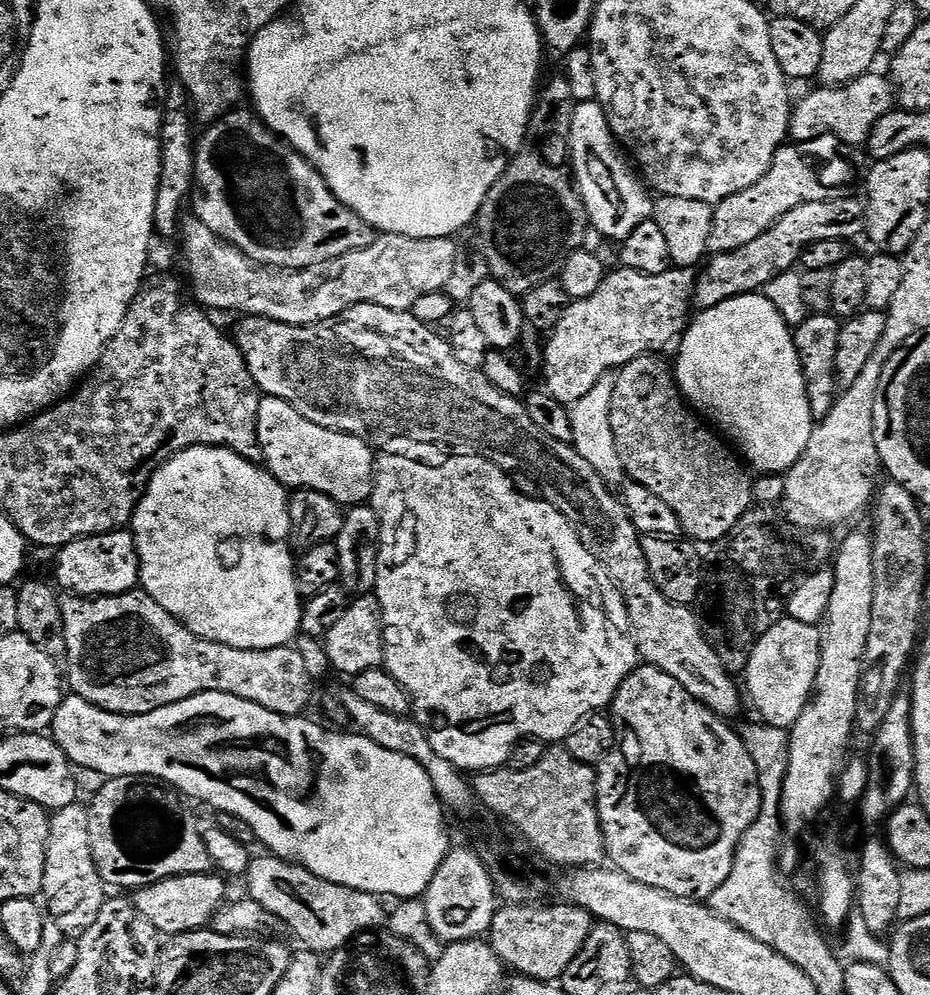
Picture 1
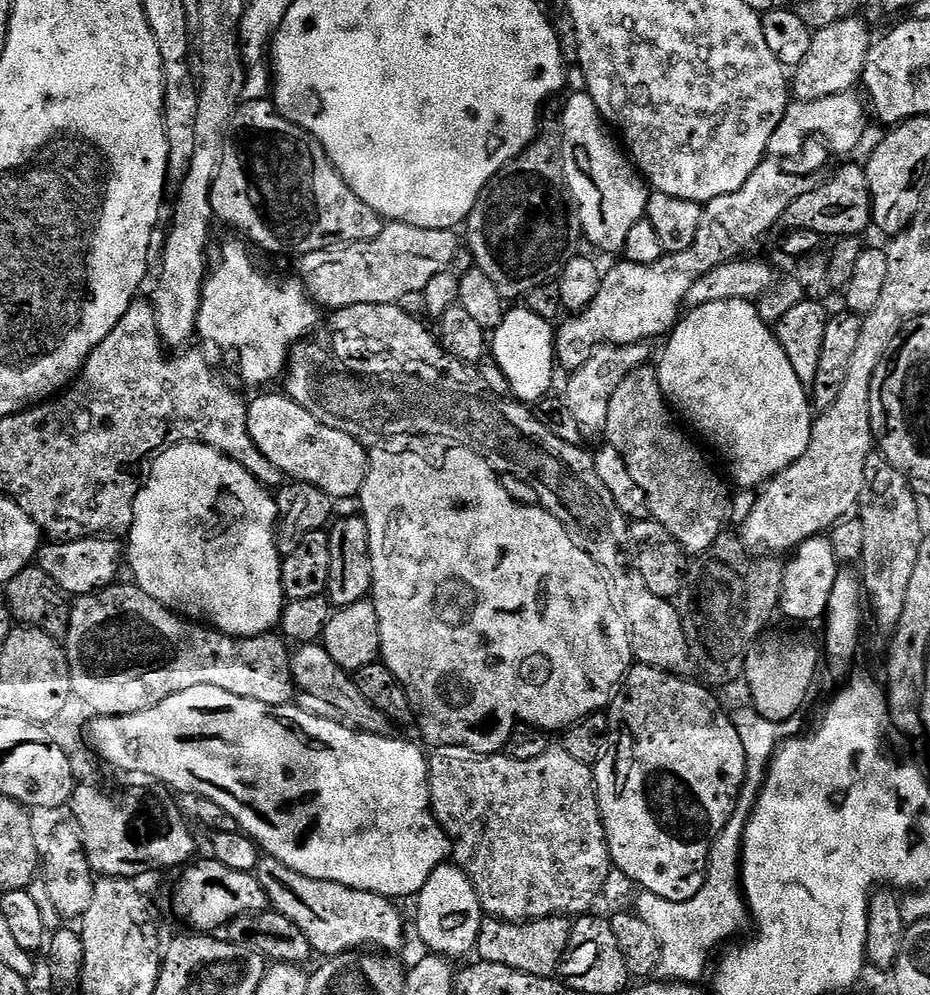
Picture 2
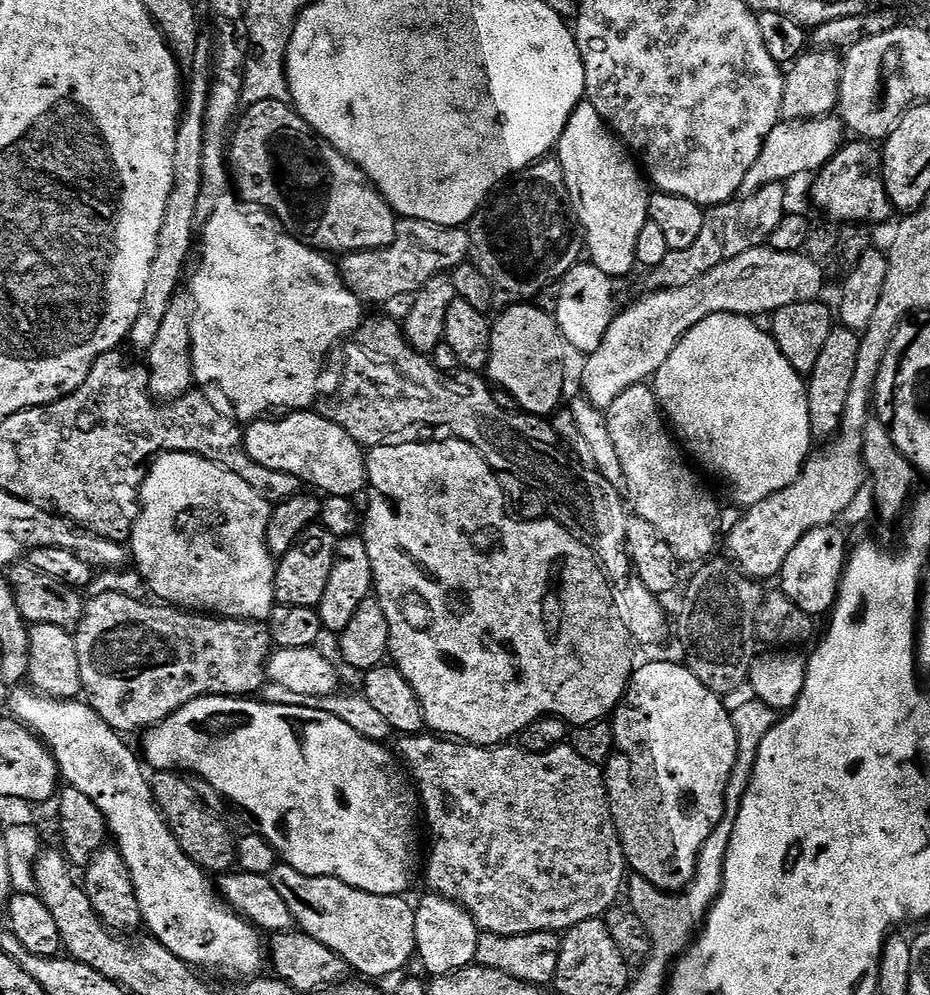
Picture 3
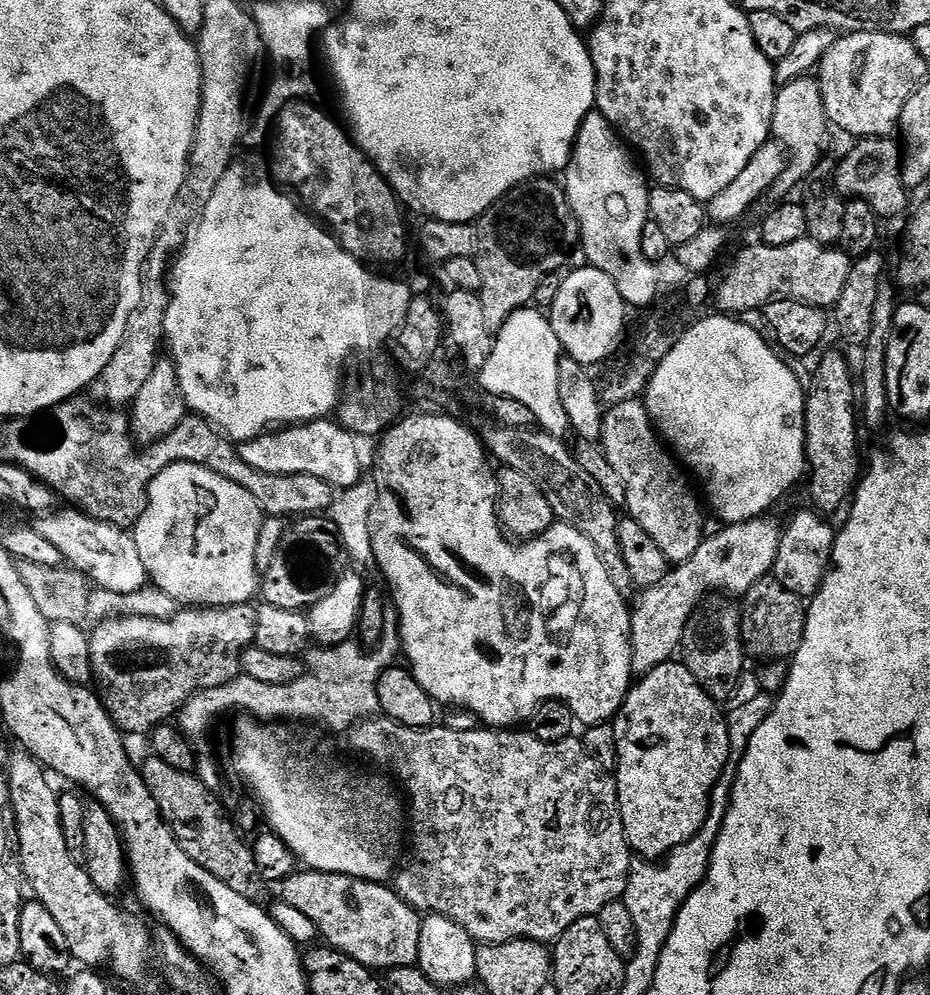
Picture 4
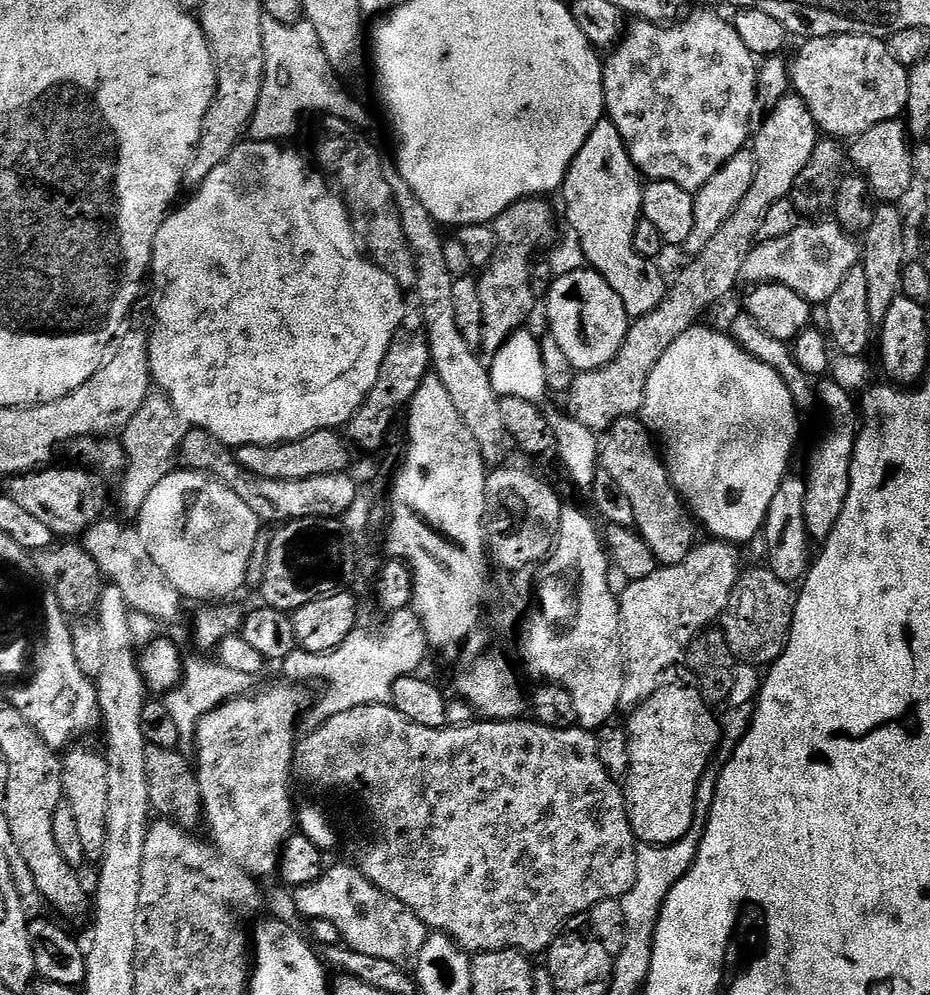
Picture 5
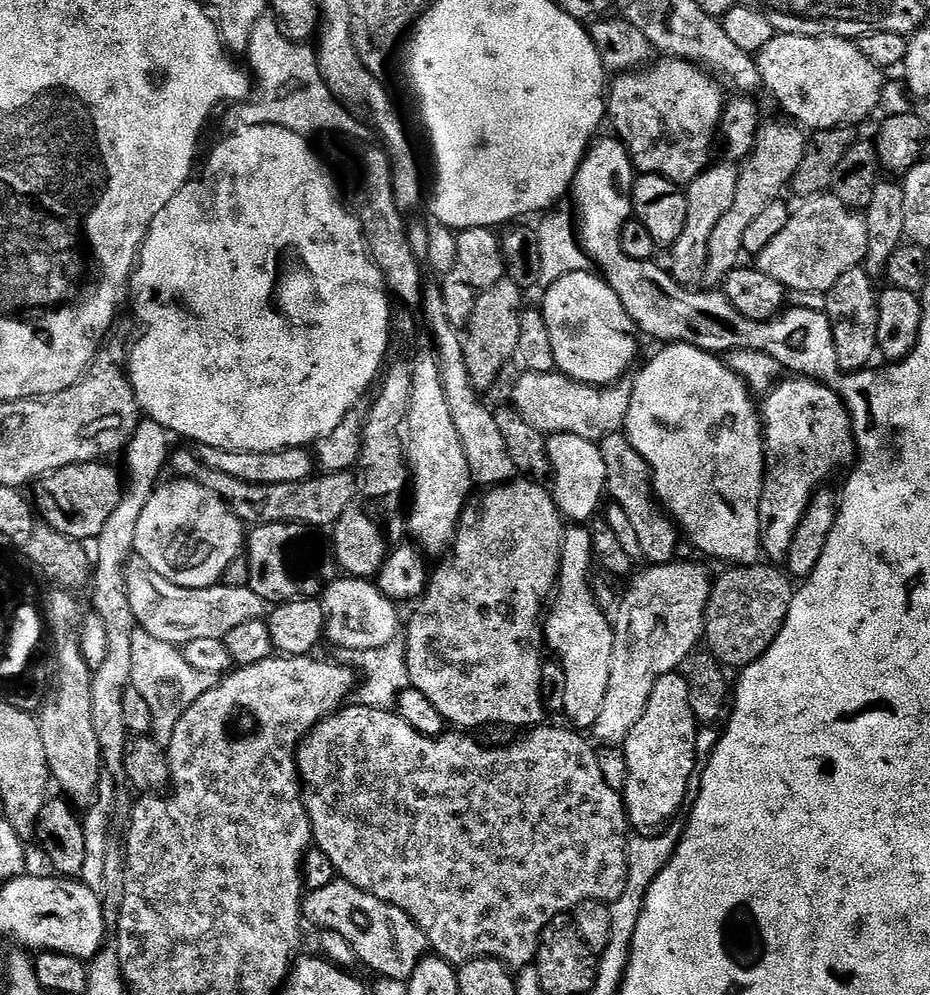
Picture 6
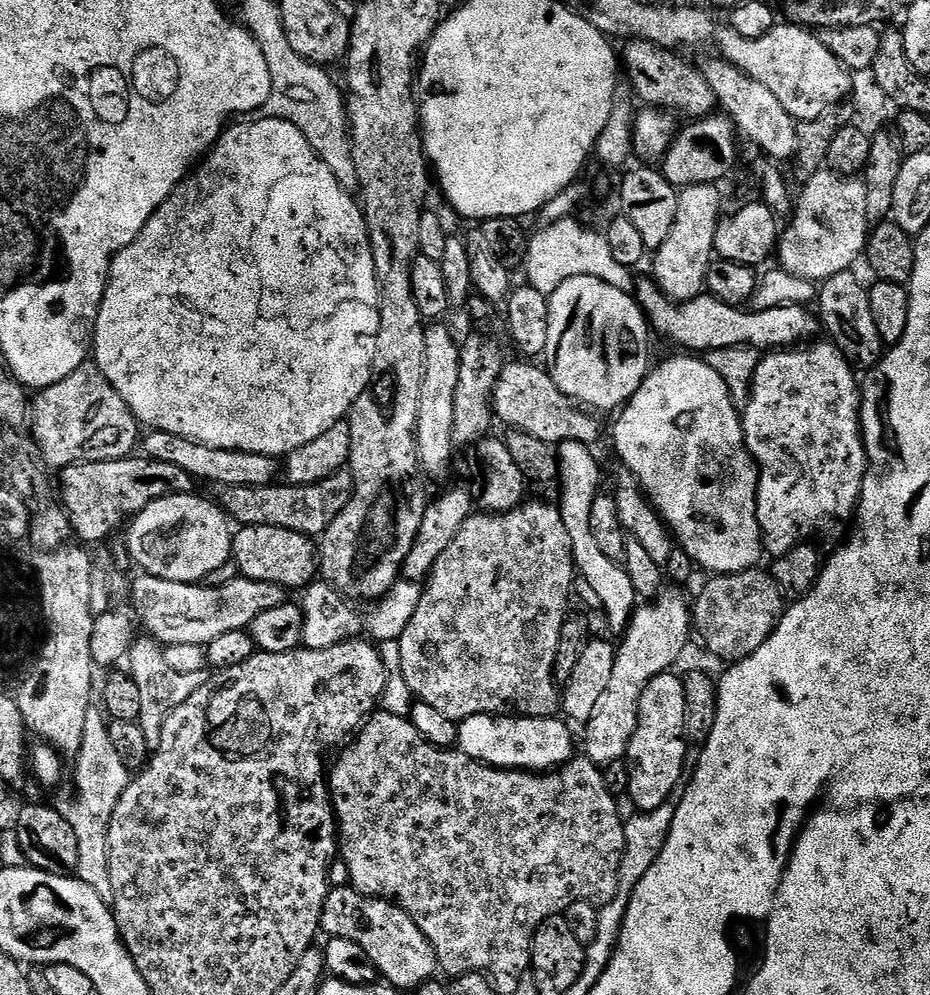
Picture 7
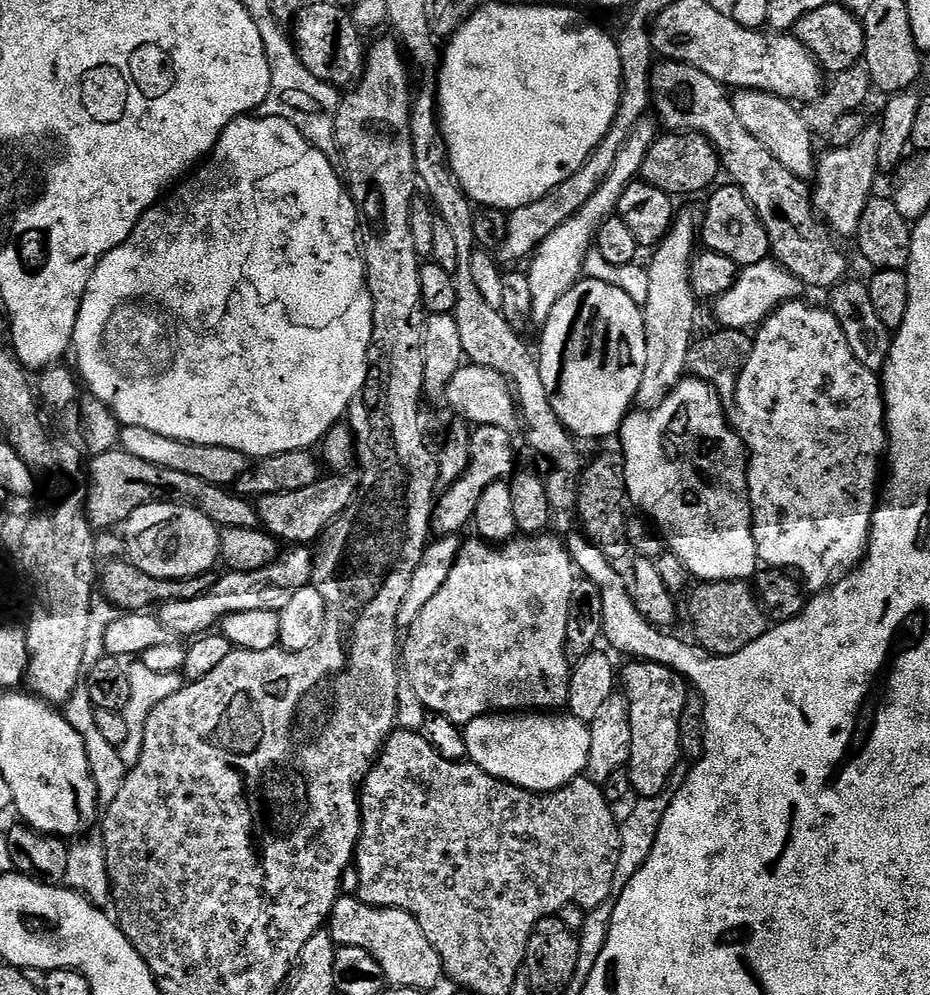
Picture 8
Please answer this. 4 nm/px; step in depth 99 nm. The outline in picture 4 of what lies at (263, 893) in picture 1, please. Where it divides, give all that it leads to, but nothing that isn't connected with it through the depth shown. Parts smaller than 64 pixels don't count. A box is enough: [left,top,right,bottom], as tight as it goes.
[279,870,422,970]

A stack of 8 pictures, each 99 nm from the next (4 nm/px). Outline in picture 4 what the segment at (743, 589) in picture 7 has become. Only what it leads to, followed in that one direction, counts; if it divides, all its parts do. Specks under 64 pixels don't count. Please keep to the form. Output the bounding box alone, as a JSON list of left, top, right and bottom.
[742,576,807,660]

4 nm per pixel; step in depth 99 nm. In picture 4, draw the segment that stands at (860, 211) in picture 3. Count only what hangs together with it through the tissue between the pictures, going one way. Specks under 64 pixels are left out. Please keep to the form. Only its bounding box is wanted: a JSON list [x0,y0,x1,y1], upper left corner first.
[834,136,910,218]

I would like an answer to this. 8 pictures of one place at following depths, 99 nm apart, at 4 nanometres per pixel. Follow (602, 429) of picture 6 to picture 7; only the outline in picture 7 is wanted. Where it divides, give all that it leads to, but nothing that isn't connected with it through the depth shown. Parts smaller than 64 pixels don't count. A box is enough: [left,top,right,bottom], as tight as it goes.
[493,362,602,446]

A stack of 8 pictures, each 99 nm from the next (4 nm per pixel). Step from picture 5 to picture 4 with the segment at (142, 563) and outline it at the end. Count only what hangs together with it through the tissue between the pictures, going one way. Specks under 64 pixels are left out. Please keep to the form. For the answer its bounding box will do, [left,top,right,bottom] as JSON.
[34,510,149,594]

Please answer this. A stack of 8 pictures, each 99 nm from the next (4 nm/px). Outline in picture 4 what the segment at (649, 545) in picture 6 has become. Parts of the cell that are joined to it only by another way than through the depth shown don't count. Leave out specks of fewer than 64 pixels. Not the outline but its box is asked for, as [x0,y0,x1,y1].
[599,398,706,565]

